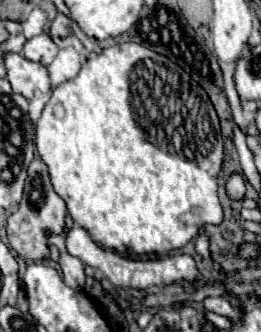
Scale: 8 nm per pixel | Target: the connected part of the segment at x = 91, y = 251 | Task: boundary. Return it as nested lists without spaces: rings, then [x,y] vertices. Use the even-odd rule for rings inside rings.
[[[73,227],[67,231],[67,251],[73,257],[81,259],[85,265],[99,269],[113,283],[113,287],[129,287],[129,289],[141,289],[143,291],[151,285],[163,285],[163,283],[169,285],[169,283],[175,283],[179,279],[185,279],[185,281],[197,281],[199,279],[199,271],[195,267],[195,261],[189,255],[171,255],[171,257],[161,257],[161,259],[153,259],[153,261],[151,259],[147,259],[147,261],[129,259],[129,257],[123,257],[115,251],[103,249],[81,227]]]

